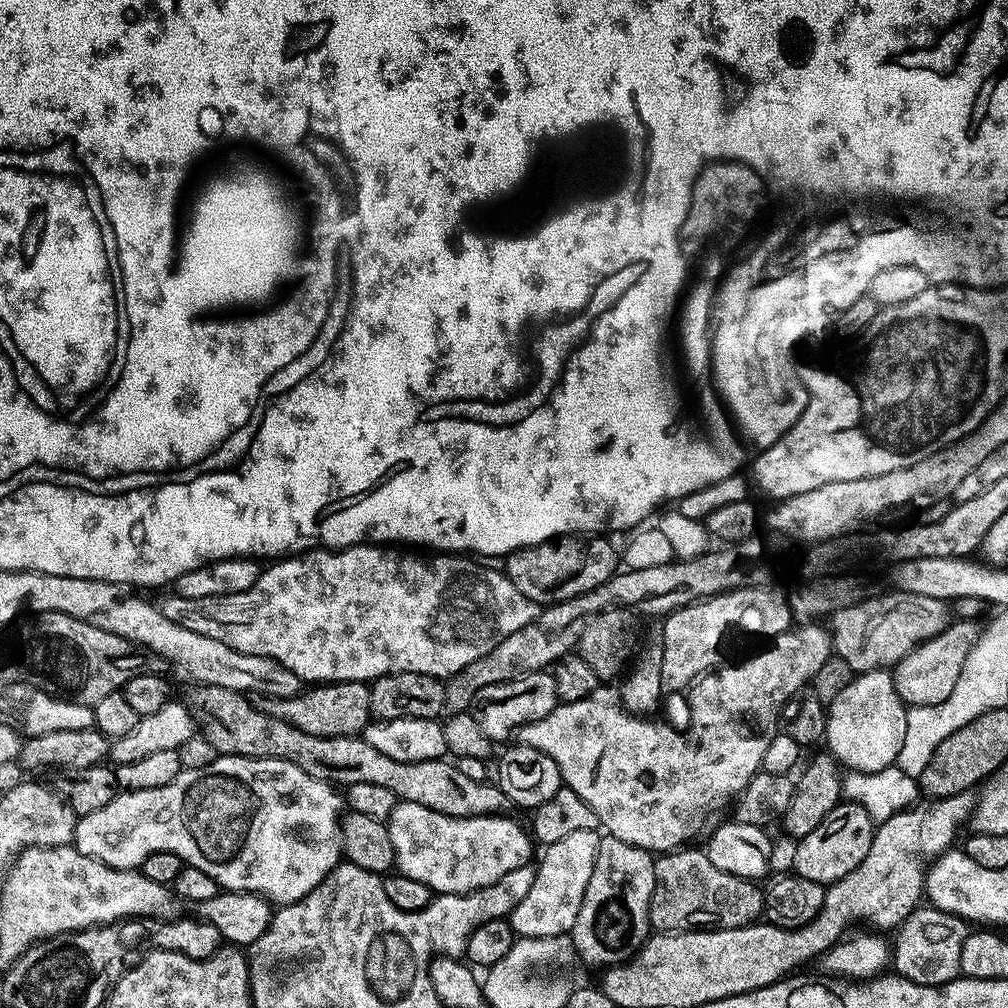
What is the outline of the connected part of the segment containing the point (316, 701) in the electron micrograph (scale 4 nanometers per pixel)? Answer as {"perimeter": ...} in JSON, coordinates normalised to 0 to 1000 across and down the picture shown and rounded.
{"perimeter":[[[360,675],[317,677],[313,681],[303,682],[293,690],[265,690],[259,687],[251,687],[248,693],[252,704],[260,704],[260,708],[268,708],[268,712],[276,712],[276,716],[296,720],[296,724],[312,728],[315,732],[357,730],[369,710],[367,682]]]}

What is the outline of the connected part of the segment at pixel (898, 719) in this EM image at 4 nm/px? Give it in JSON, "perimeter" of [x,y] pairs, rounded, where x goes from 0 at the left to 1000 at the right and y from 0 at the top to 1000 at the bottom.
{"perimeter":[[[881,665],[849,669],[839,685],[820,699],[821,715],[816,737],[830,758],[841,766],[869,766],[889,758],[899,732],[901,702]]]}

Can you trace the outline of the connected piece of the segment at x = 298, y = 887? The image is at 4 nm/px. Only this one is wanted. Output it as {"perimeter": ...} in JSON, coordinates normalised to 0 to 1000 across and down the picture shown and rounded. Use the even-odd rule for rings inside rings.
{"perimeter":[[[215,749],[214,754],[208,756],[208,760],[200,760],[200,764],[180,764],[173,772],[173,776],[165,780],[157,780],[153,784],[120,785],[109,796],[105,796],[101,804],[93,804],[93,808],[78,811],[75,814],[73,839],[90,853],[101,855],[107,861],[120,860],[126,863],[138,862],[142,853],[154,845],[177,847],[177,851],[182,853],[186,860],[200,863],[200,867],[208,867],[208,871],[212,871],[212,875],[218,878],[219,882],[228,885],[250,885],[254,889],[261,889],[263,893],[274,899],[291,897],[304,887],[308,887],[308,883],[312,883],[312,879],[318,877],[330,861],[338,856],[339,833],[335,828],[335,814],[339,810],[339,805],[337,806],[339,790],[337,786],[336,788],[333,786],[336,785],[330,779],[304,768],[304,764],[292,760],[292,756],[272,752],[260,754],[252,750]]]}

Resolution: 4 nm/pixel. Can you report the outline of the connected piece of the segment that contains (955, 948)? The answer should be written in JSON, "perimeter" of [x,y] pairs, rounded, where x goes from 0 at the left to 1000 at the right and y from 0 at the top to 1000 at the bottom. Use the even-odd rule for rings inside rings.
{"perimeter":[[[914,899],[897,912],[888,926],[889,937],[883,940],[883,956],[888,967],[918,978],[936,978],[952,968],[954,935],[958,935],[961,918],[951,909],[924,899]]]}

